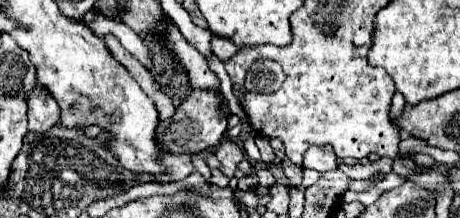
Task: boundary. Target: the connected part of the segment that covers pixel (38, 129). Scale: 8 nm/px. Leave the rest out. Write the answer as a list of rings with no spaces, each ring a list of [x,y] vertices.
[[[38,86],[28,94],[28,130],[36,134],[50,132],[60,122],[60,106],[54,98]]]

